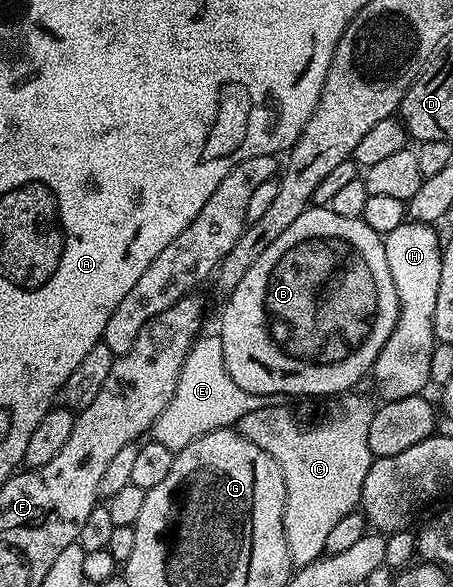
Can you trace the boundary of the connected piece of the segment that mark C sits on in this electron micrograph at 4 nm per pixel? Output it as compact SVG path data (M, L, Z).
M357 393L346 394L340 400L342 403L338 411L331 412L322 423L313 423L310 427L304 427L287 408L272 407L272 405L247 413L235 424L235 430L243 438L259 445L259 449L271 453L279 469L283 469L287 489L283 533L287 537L287 553L291 557L294 568L297 569L311 565L325 554L330 530L342 517L347 517L347 513L358 510L361 502L361 490L375 458L367 445L367 429L371 425L375 403L372 403L365 395L353 394Z

